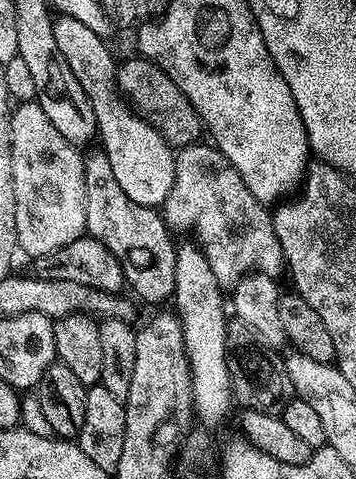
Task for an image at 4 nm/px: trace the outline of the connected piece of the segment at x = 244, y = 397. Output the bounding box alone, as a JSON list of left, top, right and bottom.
[226,318,295,416]

